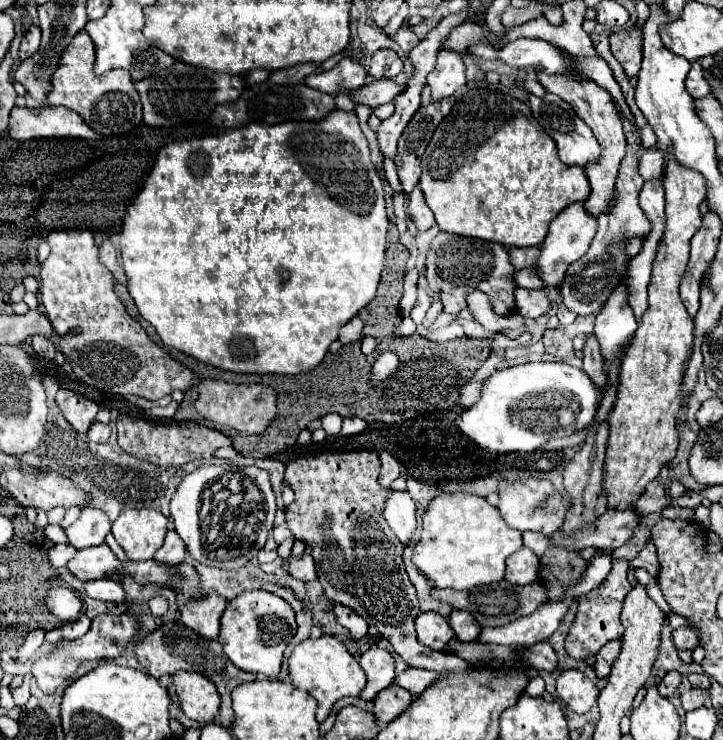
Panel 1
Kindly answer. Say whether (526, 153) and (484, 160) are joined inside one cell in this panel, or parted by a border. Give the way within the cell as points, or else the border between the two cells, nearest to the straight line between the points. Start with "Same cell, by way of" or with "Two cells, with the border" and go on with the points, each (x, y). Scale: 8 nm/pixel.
Same cell, by way of (505, 155)

